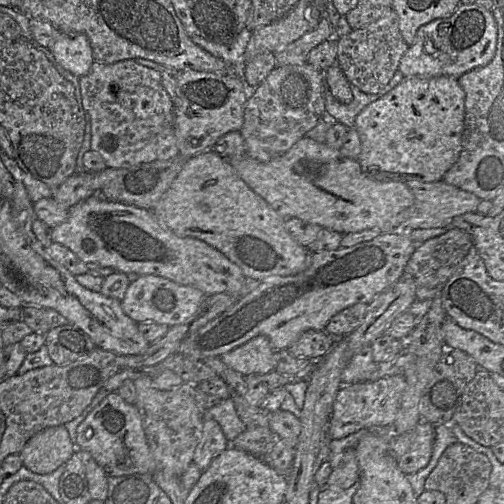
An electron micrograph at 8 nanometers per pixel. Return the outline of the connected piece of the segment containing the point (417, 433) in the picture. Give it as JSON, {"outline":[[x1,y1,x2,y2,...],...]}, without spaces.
{"outline":[[420,421,414,430,391,437,388,451,405,474,412,474,429,463,434,439,434,425]]}

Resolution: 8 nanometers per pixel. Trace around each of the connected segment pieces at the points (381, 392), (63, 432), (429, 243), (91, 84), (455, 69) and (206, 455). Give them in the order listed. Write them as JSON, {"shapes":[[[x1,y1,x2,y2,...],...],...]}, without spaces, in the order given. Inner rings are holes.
{"shapes":[[[402,374,374,381,342,385,337,392,328,425,328,438,341,439,360,429,392,426,395,422,407,381]],[[65,425,47,427,33,435,20,452,25,465,37,474,49,474,65,465,77,450]],[[451,226,447,227,445,233,417,244,405,267,405,273,410,274,415,281,416,300,433,300,440,296,448,279,471,248,472,240,470,235,461,229]],[[133,59,111,64,94,62,89,72,79,78,79,84,82,107,90,118,90,149,101,155,107,167,128,168,178,156,173,102,162,85,159,71,137,64]],[[476,3,459,4,450,17,433,20,417,30,414,43,408,47,408,50,400,60,398,71,404,77,436,77,445,75,458,79,475,68,487,65,495,55,496,45,497,25,492,11]],[[204,419,202,434,193,456,193,464,205,470,228,446,229,441,219,423,214,419]]]}

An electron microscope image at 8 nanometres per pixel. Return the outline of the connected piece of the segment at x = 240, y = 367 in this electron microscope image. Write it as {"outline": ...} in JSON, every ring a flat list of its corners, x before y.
{"outline":[[263,335,256,336,237,348,220,356,222,362,232,370,243,374,266,374,275,371,276,350]]}

